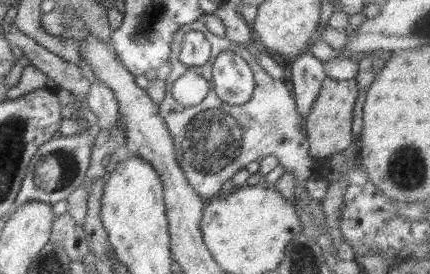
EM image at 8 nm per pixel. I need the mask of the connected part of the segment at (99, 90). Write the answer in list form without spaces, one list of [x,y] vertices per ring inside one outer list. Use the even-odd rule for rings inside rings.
[[[84,57],[79,58],[77,65],[82,69],[84,78],[91,84],[87,90],[88,108],[98,117],[98,126],[111,131],[120,116],[115,94],[98,80]]]

